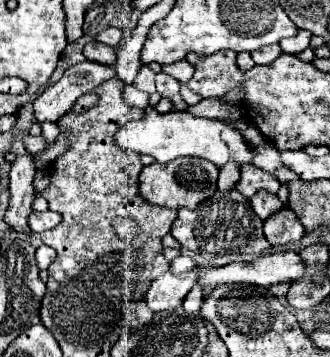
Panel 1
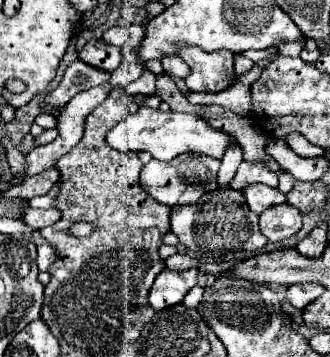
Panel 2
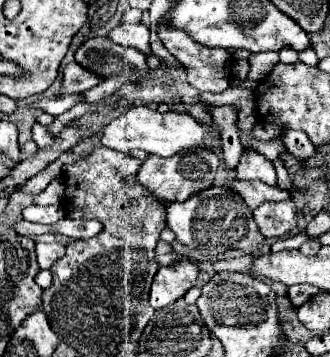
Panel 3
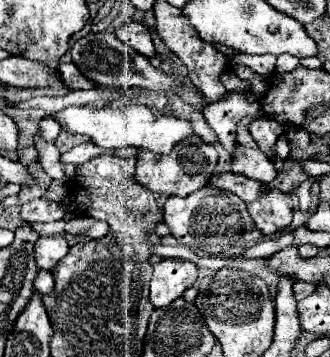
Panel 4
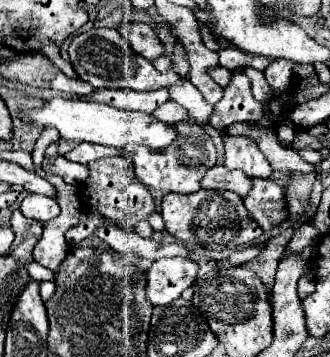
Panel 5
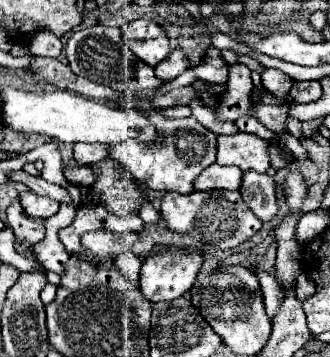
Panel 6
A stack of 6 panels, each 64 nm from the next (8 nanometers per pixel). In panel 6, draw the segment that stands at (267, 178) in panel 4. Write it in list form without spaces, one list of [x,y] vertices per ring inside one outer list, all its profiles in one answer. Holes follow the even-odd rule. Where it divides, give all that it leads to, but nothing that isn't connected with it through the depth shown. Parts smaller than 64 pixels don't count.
[[[238,132],[232,136],[218,136],[218,160],[216,162],[220,166],[238,166],[244,172],[254,170],[258,174],[266,174],[270,168],[268,142],[256,134],[246,134],[246,132]]]

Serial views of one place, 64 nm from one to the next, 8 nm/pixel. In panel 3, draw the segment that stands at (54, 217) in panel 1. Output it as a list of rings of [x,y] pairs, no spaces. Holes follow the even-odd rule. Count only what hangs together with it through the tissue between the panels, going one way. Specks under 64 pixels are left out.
[[[28,206],[22,212],[22,218],[28,222],[38,222],[38,224],[56,224],[62,220],[64,208],[62,206]]]

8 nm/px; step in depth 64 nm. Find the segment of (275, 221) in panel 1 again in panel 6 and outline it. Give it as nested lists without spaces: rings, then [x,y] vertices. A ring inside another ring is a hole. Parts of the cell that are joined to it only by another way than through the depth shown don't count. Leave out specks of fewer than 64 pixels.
[[[246,172],[244,174],[244,188],[240,190],[242,192],[242,198],[246,202],[246,206],[258,216],[258,220],[262,224],[268,224],[276,214],[278,214],[278,202],[276,202],[276,182],[272,176],[264,174],[260,176],[258,172]]]

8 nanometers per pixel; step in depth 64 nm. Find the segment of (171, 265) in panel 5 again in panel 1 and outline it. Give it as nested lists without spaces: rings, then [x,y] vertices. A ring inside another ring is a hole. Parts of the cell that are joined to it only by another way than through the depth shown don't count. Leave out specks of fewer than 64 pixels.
[[[166,272],[160,278],[152,280],[150,288],[144,294],[144,300],[152,312],[176,310],[192,286],[194,286],[192,272],[184,272],[180,276]]]

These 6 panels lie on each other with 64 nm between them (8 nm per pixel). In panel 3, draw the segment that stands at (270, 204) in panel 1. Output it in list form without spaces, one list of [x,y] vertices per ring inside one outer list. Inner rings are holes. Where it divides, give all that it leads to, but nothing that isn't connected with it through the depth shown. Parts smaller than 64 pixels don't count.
[[[234,180],[230,184],[230,188],[234,192],[238,192],[252,210],[258,208],[260,204],[264,204],[264,202],[278,202],[278,200],[290,198],[290,192],[280,190],[278,186],[268,186],[268,184],[258,182],[258,180],[252,180],[252,182],[250,180],[248,182],[246,180]]]

